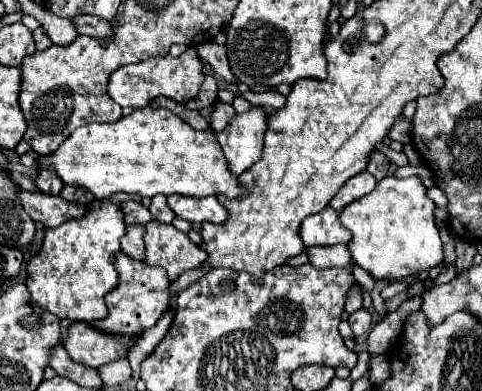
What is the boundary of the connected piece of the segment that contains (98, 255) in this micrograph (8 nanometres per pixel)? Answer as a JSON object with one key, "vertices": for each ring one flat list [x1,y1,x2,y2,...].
{"vertices":[[93,201,91,213,87,213,79,221,67,221,61,227,47,229,45,241,41,251,31,257,27,263,27,289,31,293,31,301,35,303,33,309,45,309,47,313,53,313,59,319,69,321,91,322,107,317,107,307,103,297,113,291,119,285,119,275,113,267,113,253,119,249,119,239,125,235,125,223,123,213,119,205,109,201]]}

